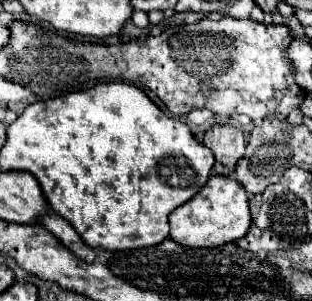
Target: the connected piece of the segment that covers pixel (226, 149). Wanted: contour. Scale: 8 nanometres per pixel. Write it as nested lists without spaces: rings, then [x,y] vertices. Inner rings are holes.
[[[213,125],[205,137],[203,145],[211,149],[215,155],[215,165],[213,173],[229,177],[235,169],[237,159],[243,157],[245,151],[245,133],[235,127],[225,127],[225,125]]]

